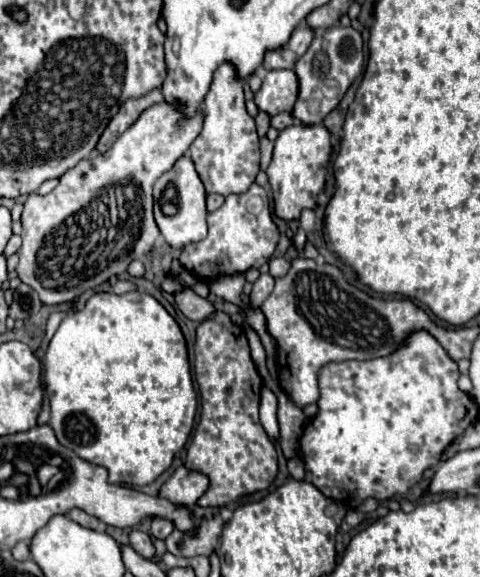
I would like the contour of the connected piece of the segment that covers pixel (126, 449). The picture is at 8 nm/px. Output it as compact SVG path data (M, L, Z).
M113 292L93 294L81 312L69 314L69 316L63 318L63 322L59 324L57 332L53 334L53 338L49 342L43 364L45 364L45 392L47 392L49 404L51 404L49 424L55 430L57 440L65 448L69 448L77 456L81 456L83 460L87 460L91 464L97 464L97 466L105 466L107 472L109 472L109 482L111 484L133 484L133 486L151 484L157 476L161 476L171 466L173 456L185 446L185 442L191 434L191 428L193 428L195 412L197 412L197 394L195 394L193 382L191 382L187 346L185 346L185 338L183 338L183 332L181 332L179 324L173 320L173 316L153 296L141 294L141 292L127 292L123 296L117 296Z

